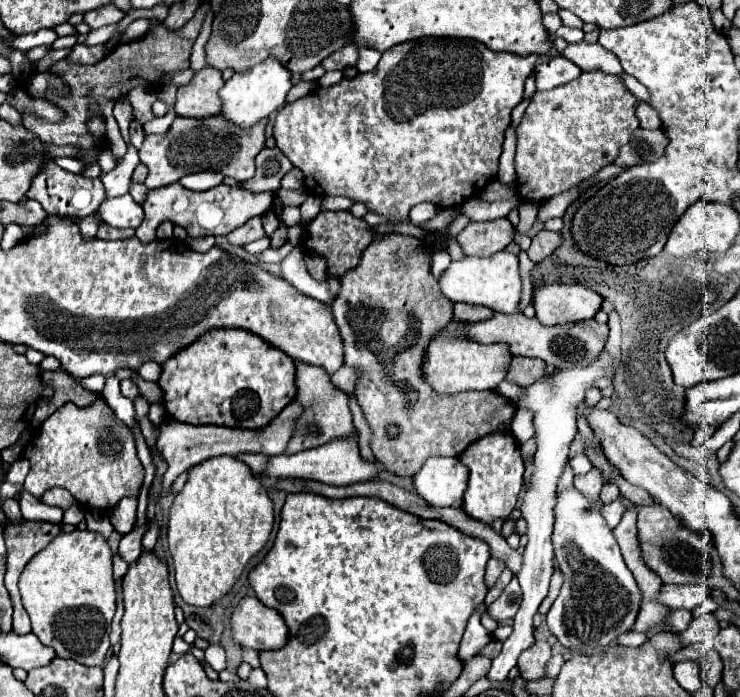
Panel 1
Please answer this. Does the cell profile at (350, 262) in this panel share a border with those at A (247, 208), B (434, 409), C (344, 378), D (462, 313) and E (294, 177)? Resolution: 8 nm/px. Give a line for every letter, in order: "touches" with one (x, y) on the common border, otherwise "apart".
A: apart
B: touches (360, 258)
C: apart
D: apart
E: apart

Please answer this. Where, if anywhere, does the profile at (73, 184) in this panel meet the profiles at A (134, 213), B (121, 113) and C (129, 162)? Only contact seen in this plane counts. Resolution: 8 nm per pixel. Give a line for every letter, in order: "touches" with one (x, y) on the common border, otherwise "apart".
A: touches (99, 203)
B: apart
C: touches (104, 187)

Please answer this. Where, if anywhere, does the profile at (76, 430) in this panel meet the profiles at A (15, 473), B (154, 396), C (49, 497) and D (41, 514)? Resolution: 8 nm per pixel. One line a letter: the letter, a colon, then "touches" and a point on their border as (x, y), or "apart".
A: touches (29, 468)
B: apart
C: touches (63, 488)
D: touches (30, 493)

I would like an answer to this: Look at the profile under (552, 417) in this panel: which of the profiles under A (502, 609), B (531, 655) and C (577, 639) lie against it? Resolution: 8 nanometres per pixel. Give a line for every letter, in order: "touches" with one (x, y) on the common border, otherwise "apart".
A: touches (522, 595)
B: touches (523, 651)
C: touches (552, 529)

